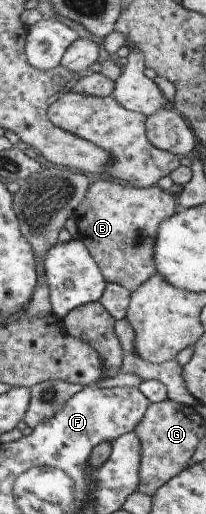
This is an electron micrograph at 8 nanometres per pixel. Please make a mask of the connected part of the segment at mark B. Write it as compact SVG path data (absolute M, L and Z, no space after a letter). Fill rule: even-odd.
M110 180L92 181L76 208L78 240L82 241L88 249L105 282L119 284L130 292L156 273L151 264L151 248L156 227L162 220L172 216L176 209L178 208L175 206L174 196L159 189L156 184L151 187L136 188L130 185L124 186L115 181L110 182Z

